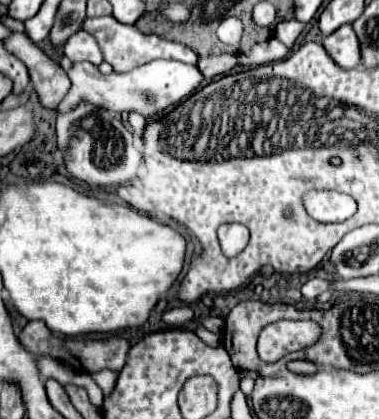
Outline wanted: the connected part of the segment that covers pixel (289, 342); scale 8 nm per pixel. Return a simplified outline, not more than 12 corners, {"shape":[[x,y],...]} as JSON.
{"shape":[[277,321],[261,331],[257,353],[275,363],[315,345],[313,321]]}

